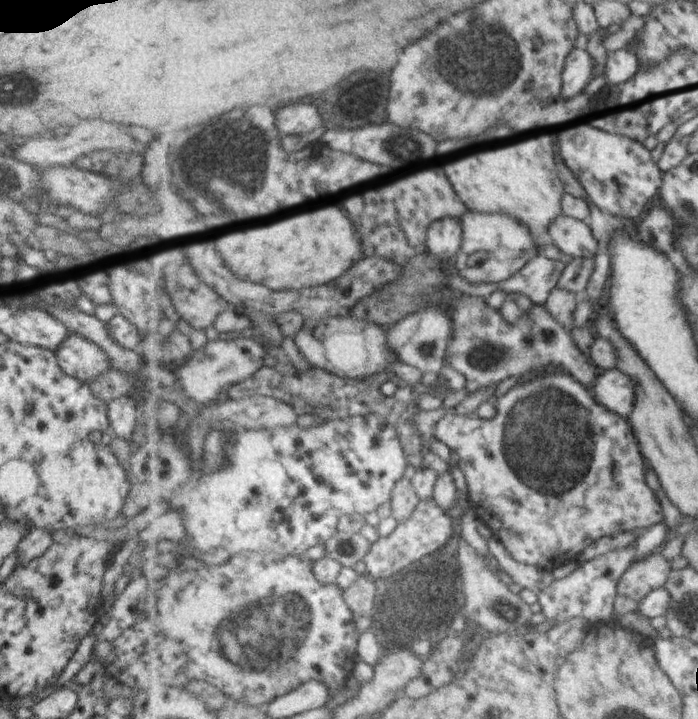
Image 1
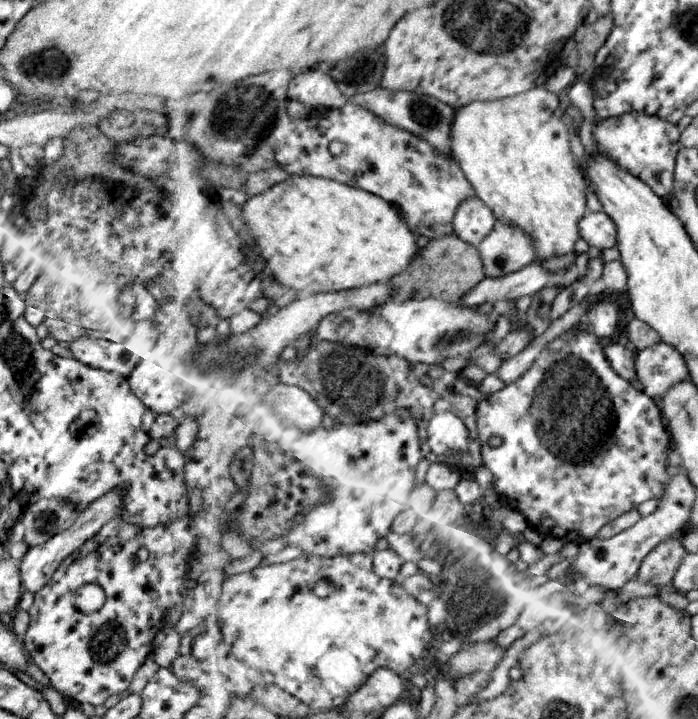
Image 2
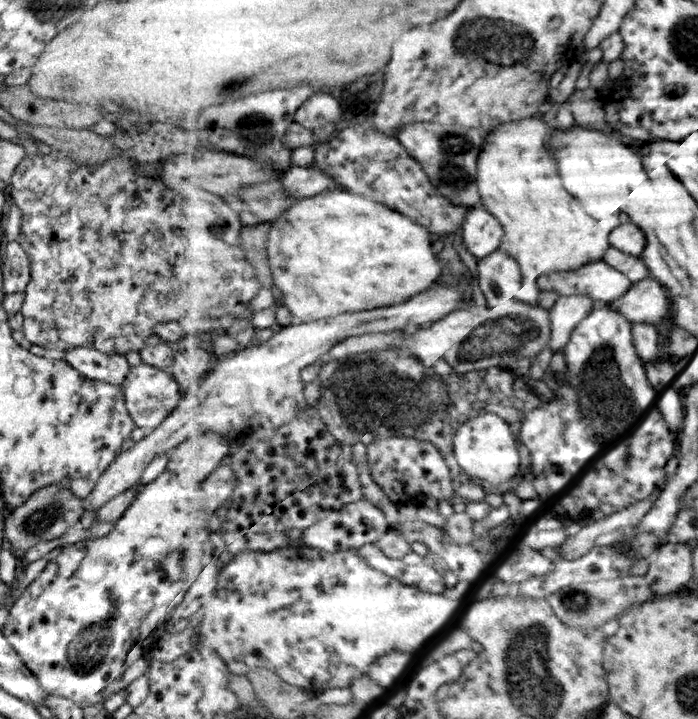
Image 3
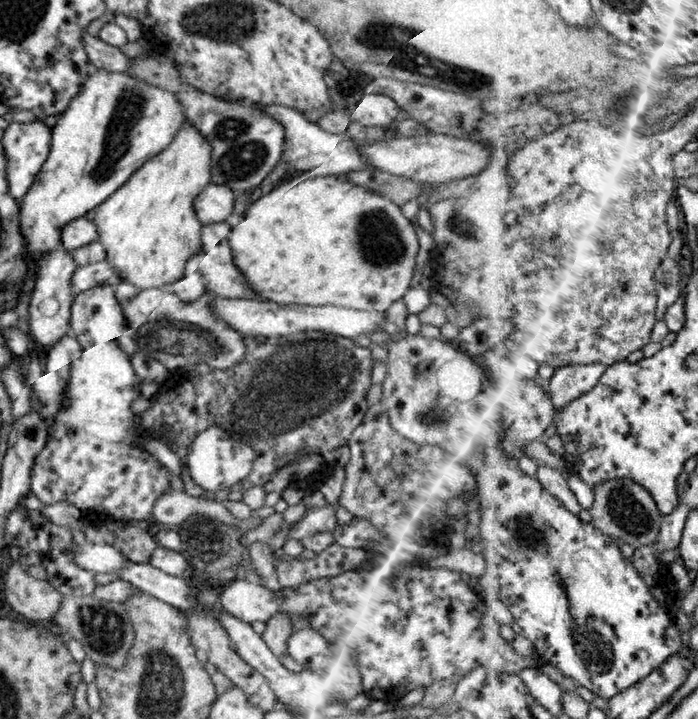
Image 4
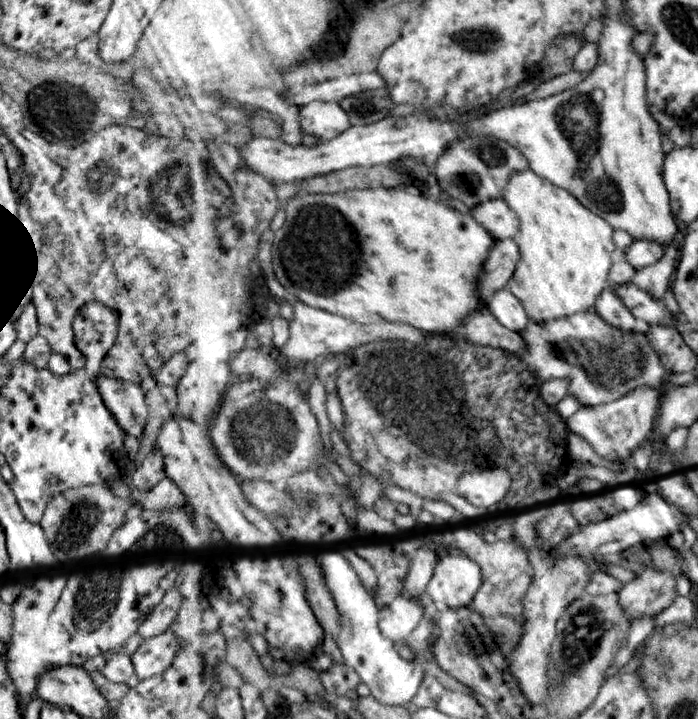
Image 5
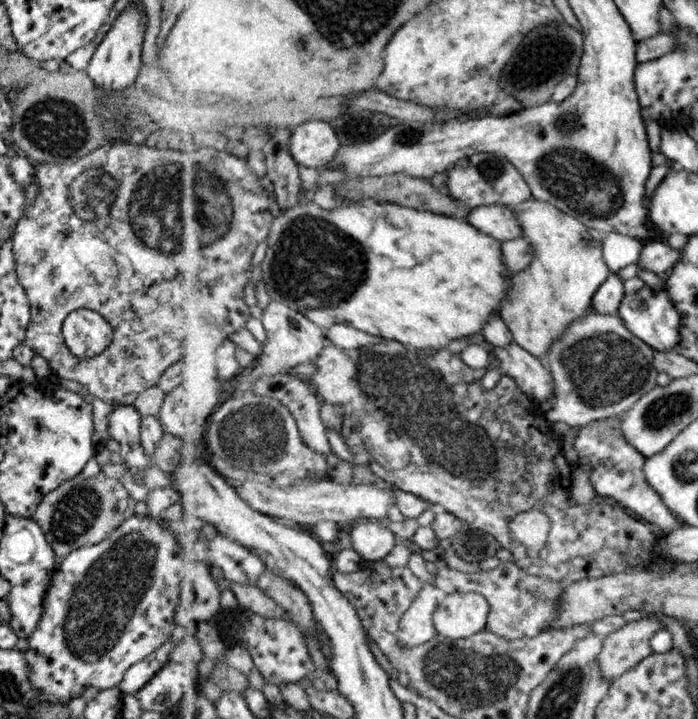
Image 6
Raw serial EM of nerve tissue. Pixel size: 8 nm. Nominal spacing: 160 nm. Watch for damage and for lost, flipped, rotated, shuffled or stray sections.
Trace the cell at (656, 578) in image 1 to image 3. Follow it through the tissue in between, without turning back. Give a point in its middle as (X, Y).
(673, 568)

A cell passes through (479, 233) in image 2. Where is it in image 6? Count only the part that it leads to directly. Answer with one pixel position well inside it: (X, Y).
(501, 223)

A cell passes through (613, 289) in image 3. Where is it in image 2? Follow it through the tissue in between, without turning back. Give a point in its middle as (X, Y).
(531, 280)

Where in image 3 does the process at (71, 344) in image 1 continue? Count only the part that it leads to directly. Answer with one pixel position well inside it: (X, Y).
(149, 394)

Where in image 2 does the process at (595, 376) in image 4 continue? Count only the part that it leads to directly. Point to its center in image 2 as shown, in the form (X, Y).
(120, 358)

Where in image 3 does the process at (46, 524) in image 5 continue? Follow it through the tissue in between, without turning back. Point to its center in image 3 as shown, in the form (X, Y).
(49, 513)

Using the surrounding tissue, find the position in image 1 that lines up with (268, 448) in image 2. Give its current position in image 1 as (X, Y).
(209, 442)

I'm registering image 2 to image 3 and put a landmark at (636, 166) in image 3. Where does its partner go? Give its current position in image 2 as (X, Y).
(621, 144)

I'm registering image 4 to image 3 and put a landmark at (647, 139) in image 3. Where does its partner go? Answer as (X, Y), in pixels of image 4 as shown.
(61, 113)

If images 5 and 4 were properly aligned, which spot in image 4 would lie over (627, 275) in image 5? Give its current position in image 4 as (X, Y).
(82, 252)

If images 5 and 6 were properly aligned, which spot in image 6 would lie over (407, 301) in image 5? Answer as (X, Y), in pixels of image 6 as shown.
(396, 308)

